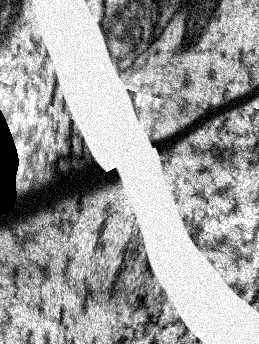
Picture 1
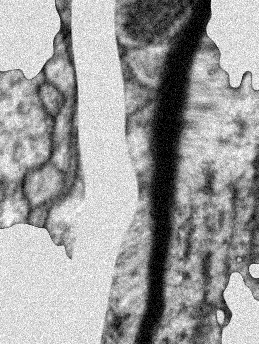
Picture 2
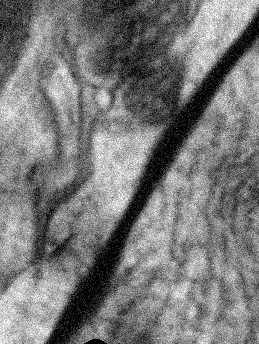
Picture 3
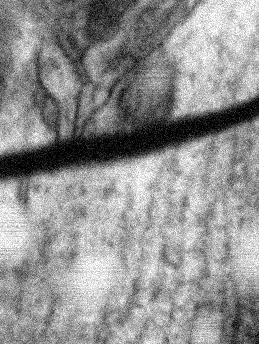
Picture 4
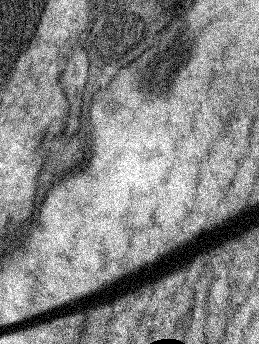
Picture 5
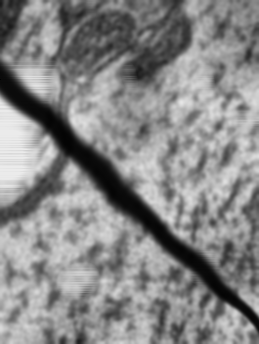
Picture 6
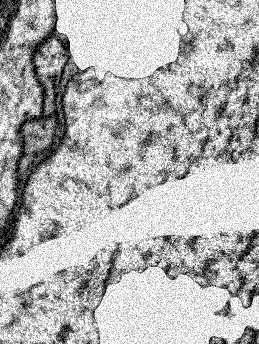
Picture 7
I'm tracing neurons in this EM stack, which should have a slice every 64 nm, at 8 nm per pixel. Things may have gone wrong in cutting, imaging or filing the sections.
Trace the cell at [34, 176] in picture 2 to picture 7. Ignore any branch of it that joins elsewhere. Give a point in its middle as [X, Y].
[39, 135]

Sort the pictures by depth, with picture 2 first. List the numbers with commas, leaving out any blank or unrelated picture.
2, 4, 3, 7, 5, 6, 1

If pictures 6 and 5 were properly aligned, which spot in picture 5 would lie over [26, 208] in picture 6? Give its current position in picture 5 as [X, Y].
[10, 233]

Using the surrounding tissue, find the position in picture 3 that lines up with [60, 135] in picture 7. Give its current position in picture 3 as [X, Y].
[86, 174]

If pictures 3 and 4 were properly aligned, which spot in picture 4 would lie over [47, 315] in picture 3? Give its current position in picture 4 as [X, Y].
[0, 294]

